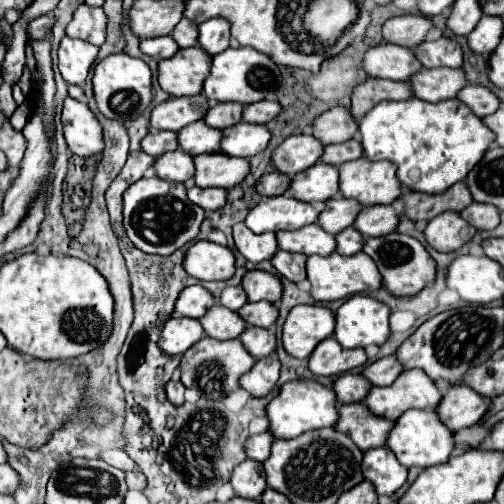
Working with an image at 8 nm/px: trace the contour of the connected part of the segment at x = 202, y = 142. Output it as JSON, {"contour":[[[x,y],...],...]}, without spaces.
{"contour":[[[203,120],[189,124],[187,128],[181,128],[177,132],[179,148],[189,152],[191,156],[205,152],[219,152],[219,140],[221,140],[221,130],[209,128]]]}

